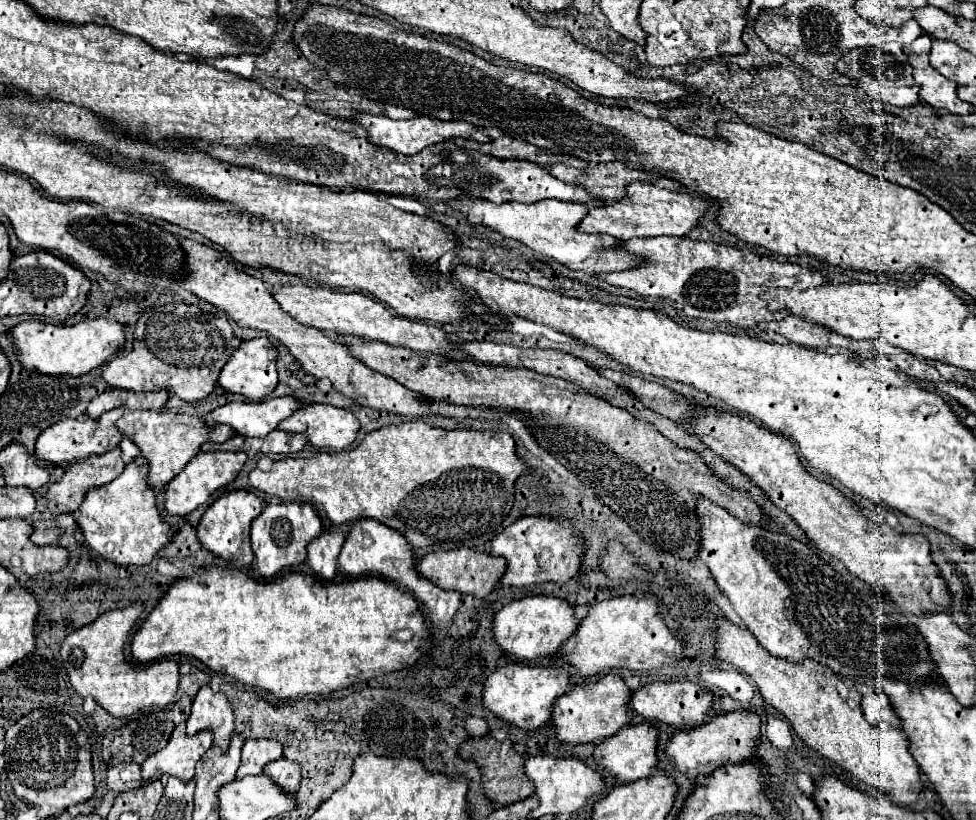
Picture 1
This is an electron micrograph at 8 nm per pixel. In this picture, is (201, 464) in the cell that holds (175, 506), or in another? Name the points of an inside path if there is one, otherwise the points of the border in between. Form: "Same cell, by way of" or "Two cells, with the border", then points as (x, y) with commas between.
Same cell, by way of (180, 504), (190, 487)

